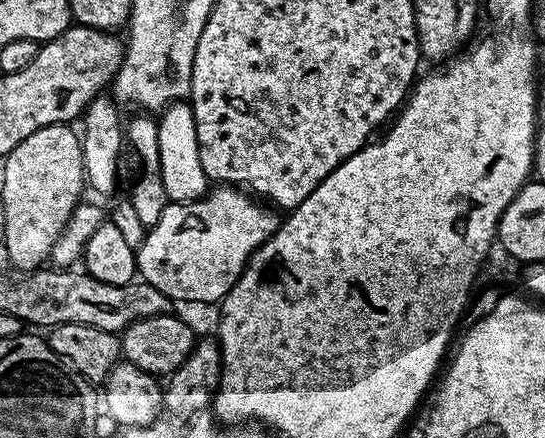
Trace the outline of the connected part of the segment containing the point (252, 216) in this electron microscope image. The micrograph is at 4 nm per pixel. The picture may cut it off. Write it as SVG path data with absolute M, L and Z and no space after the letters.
M229 185L215 186L205 198L193 203L167 202L164 213L160 213L160 221L147 230L143 244L136 251L137 274L171 301L221 304L232 285L236 285L250 256L256 248L264 245L264 241L272 238L279 222L279 212L273 206Z

